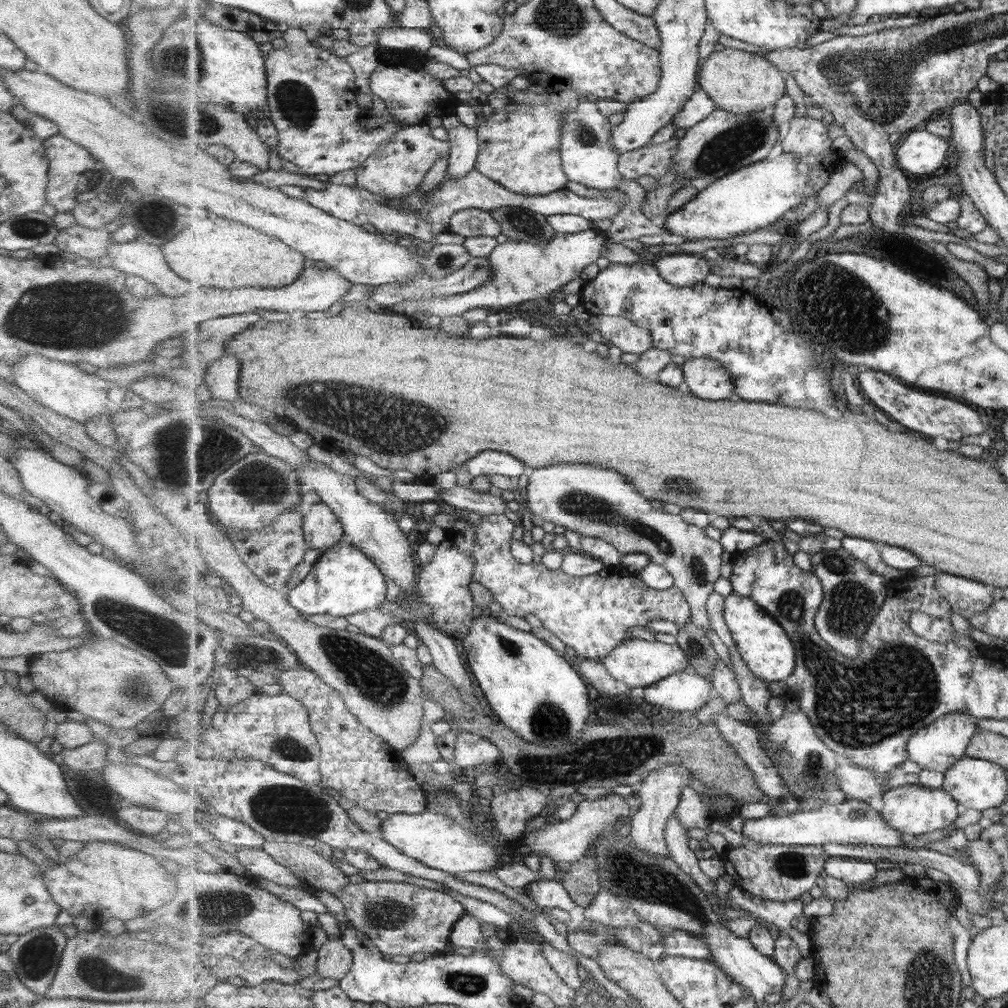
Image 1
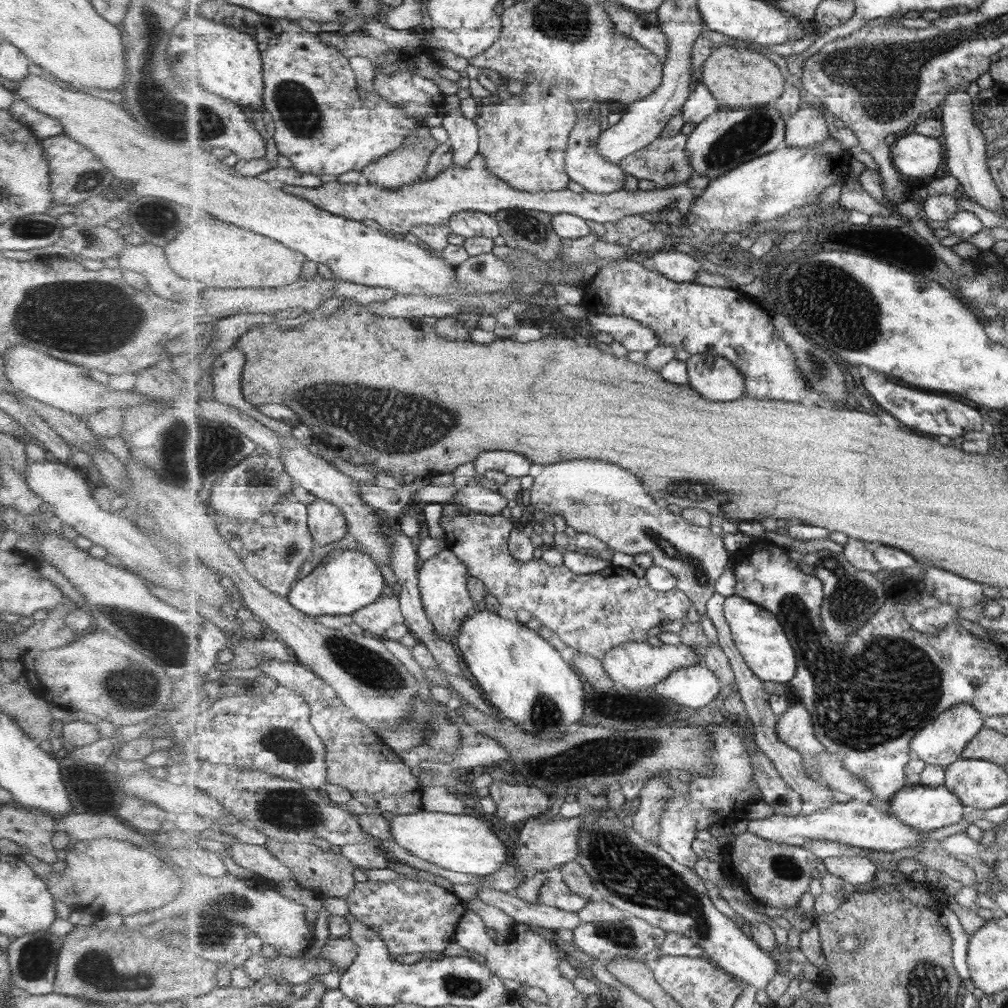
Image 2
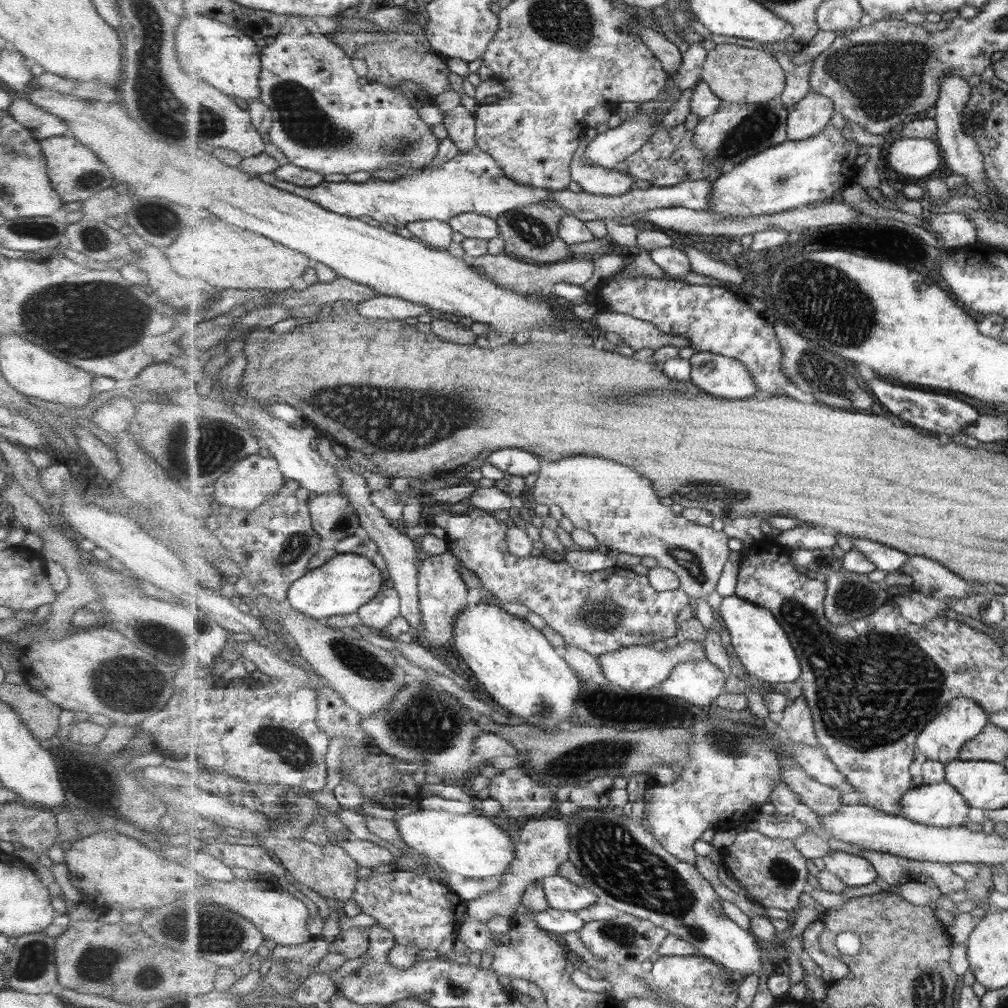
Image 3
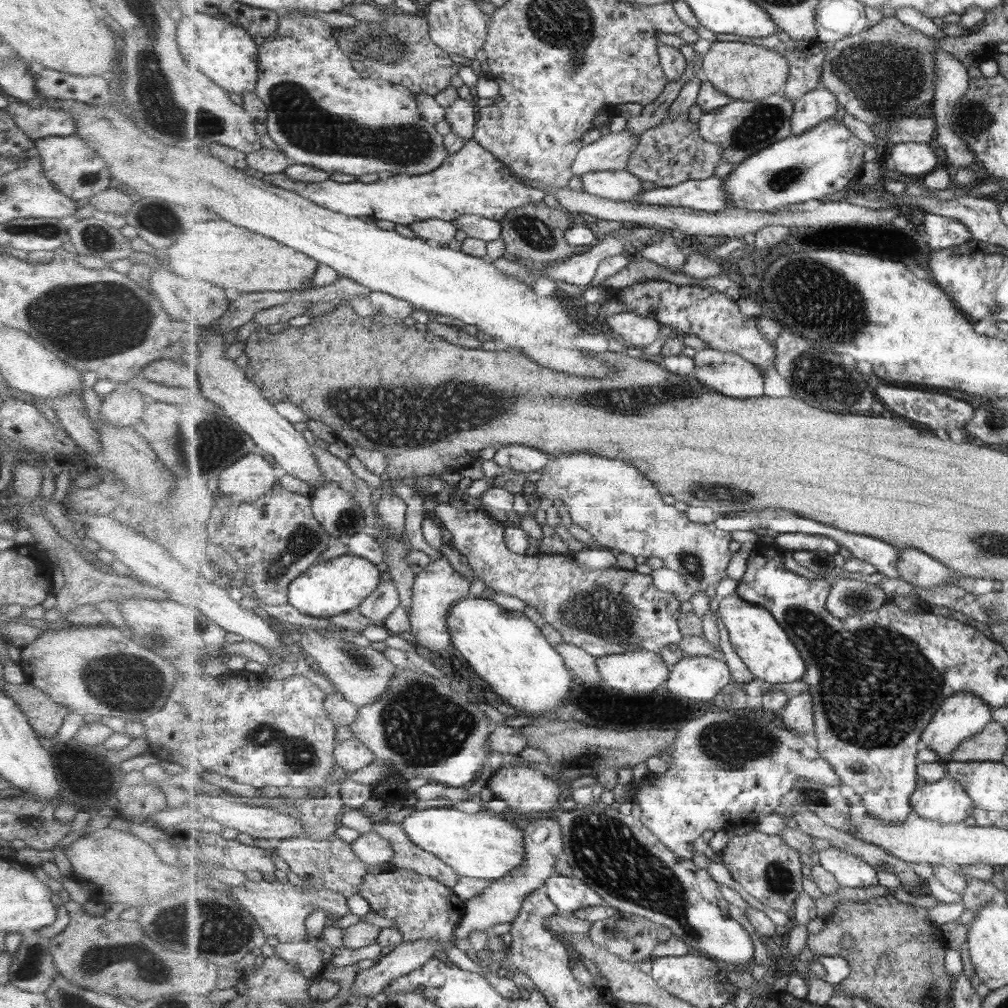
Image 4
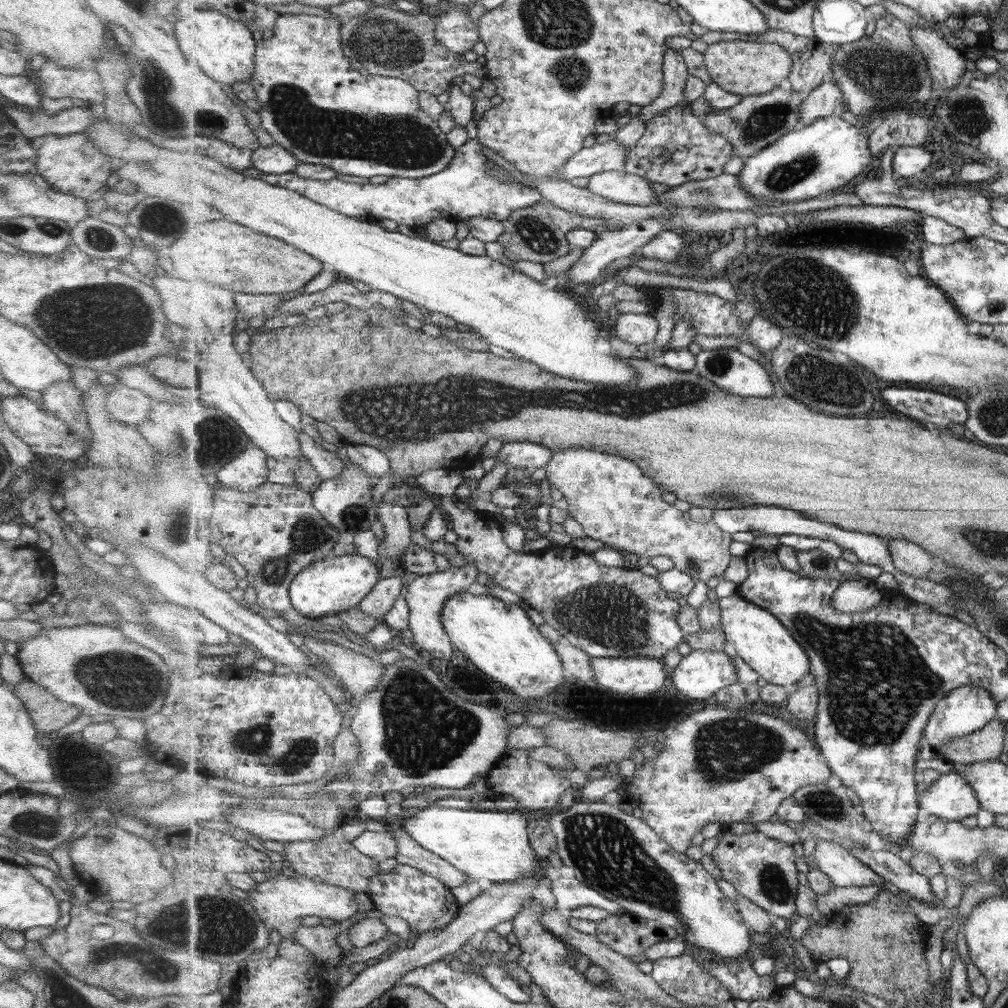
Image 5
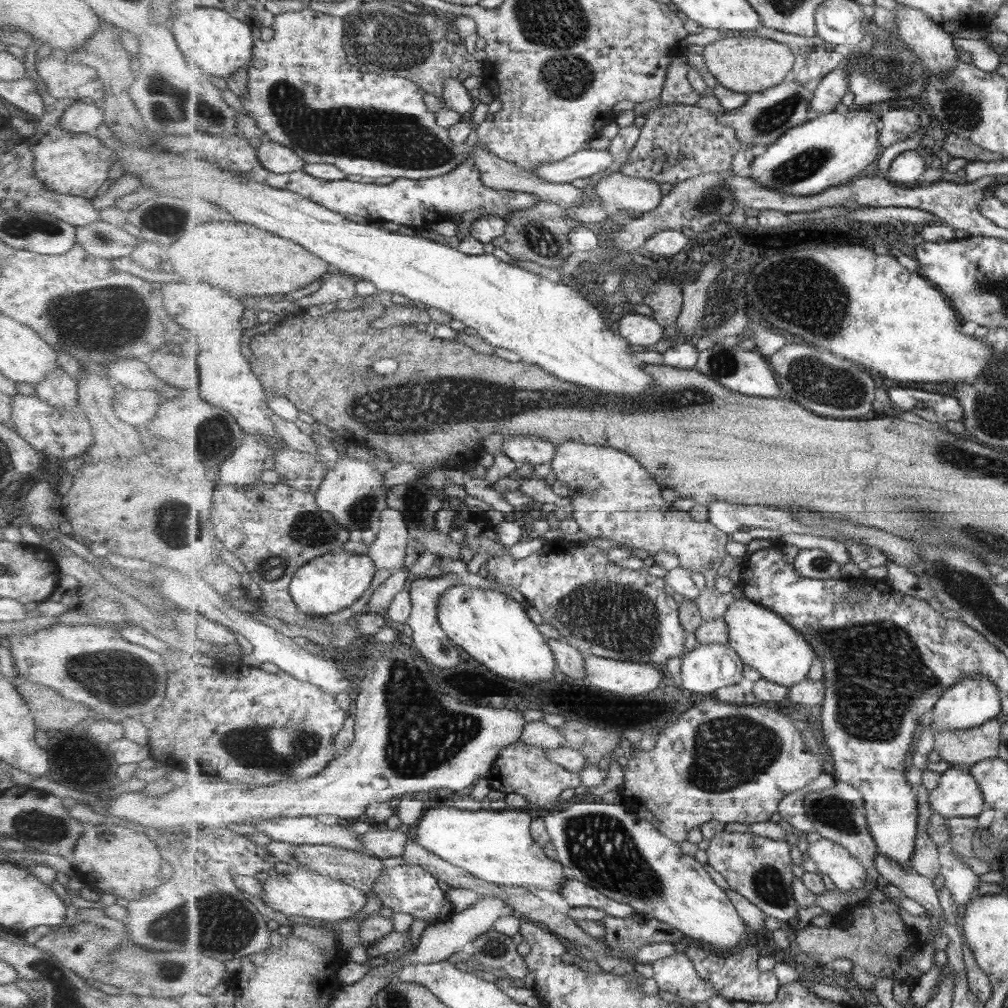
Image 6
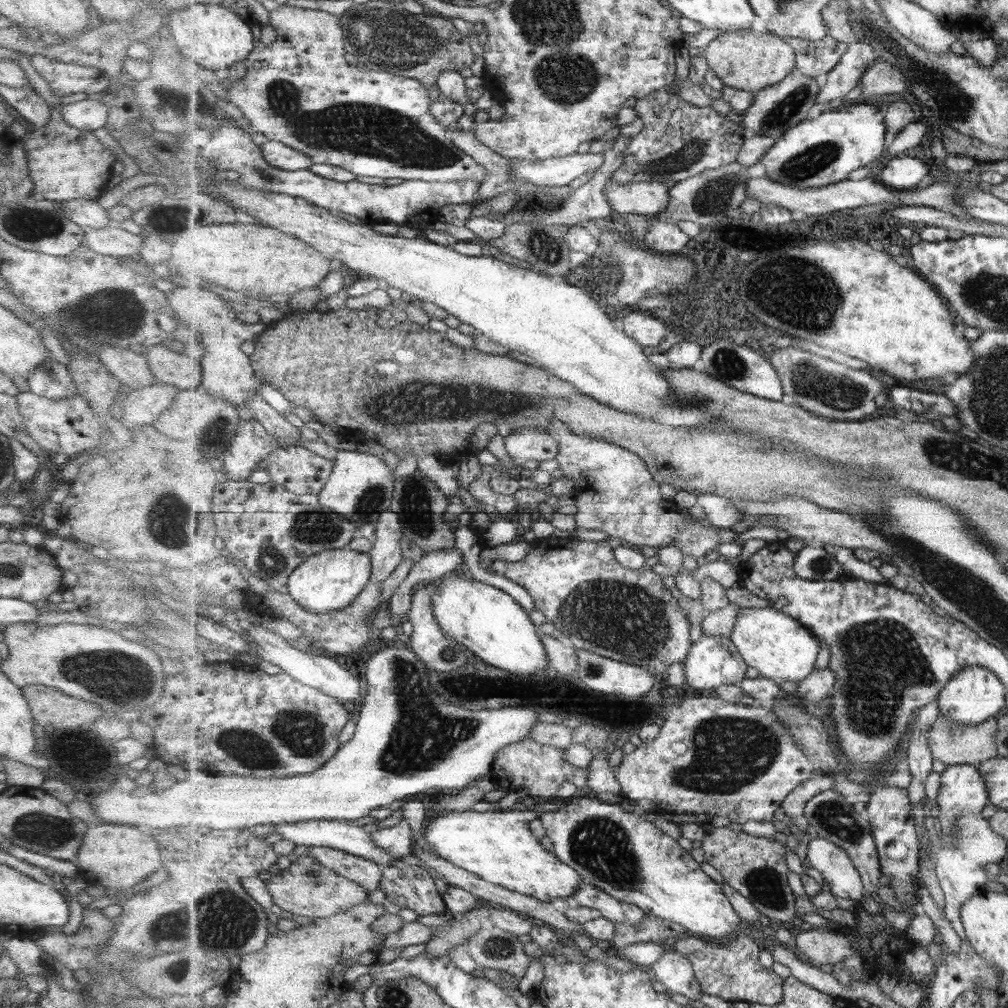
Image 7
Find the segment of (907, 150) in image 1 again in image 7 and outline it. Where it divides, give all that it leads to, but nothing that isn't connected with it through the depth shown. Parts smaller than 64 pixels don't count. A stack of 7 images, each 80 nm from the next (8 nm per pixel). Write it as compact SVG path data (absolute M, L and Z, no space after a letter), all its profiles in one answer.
M896 156L881 171L881 179L888 187L911 191L933 170L932 164L917 157Z

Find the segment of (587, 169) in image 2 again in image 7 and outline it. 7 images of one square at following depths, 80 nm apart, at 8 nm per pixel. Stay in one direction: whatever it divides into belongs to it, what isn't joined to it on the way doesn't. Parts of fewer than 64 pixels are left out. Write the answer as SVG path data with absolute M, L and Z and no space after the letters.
M635 181L627 184L608 183L606 197L618 213L653 217L669 206L671 195L663 182Z

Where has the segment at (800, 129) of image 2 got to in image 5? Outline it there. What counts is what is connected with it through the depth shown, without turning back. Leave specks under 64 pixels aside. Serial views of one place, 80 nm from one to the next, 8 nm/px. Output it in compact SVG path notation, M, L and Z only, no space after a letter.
M835 78L826 80L819 88L807 93L807 99L800 106L800 121L807 126L821 118L838 114L843 101L842 88L839 88Z

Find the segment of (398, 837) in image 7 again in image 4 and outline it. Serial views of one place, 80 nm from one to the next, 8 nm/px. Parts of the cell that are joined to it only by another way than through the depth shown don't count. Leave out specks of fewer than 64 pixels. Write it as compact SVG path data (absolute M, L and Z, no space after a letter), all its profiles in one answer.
M372 831L367 835L361 835L351 844L355 854L367 864L377 866L385 862L393 862L396 856L395 850L389 841L383 839L377 832Z

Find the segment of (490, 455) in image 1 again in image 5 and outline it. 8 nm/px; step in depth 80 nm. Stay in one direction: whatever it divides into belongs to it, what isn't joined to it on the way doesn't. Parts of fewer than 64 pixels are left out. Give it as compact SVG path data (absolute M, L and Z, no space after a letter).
M507 442L497 452L496 460L506 462L511 467L534 470L545 468L554 457L554 452L534 442Z

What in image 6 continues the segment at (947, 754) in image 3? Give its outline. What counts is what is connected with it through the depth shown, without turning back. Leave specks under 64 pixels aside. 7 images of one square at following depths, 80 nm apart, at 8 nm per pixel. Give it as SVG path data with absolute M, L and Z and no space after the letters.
M970 676L959 684L952 686L939 699L936 707L930 712L932 719L932 734L935 736L943 731L964 731L980 727L990 720L1002 718L1004 710L1001 699L1003 697L1000 688L988 676Z

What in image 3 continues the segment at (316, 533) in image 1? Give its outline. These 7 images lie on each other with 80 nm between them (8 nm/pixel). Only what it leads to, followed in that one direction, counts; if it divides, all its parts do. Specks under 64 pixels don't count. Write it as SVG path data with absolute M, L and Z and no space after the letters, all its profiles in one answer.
M343 491L316 496L308 501L313 528L323 539L343 540L364 534L360 516Z

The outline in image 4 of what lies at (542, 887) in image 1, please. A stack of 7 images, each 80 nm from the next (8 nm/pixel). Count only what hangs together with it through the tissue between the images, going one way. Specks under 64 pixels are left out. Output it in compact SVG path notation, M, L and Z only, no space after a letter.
M552 876L546 880L546 894L557 906L559 913L572 914L585 908L611 906L596 889L578 878Z

